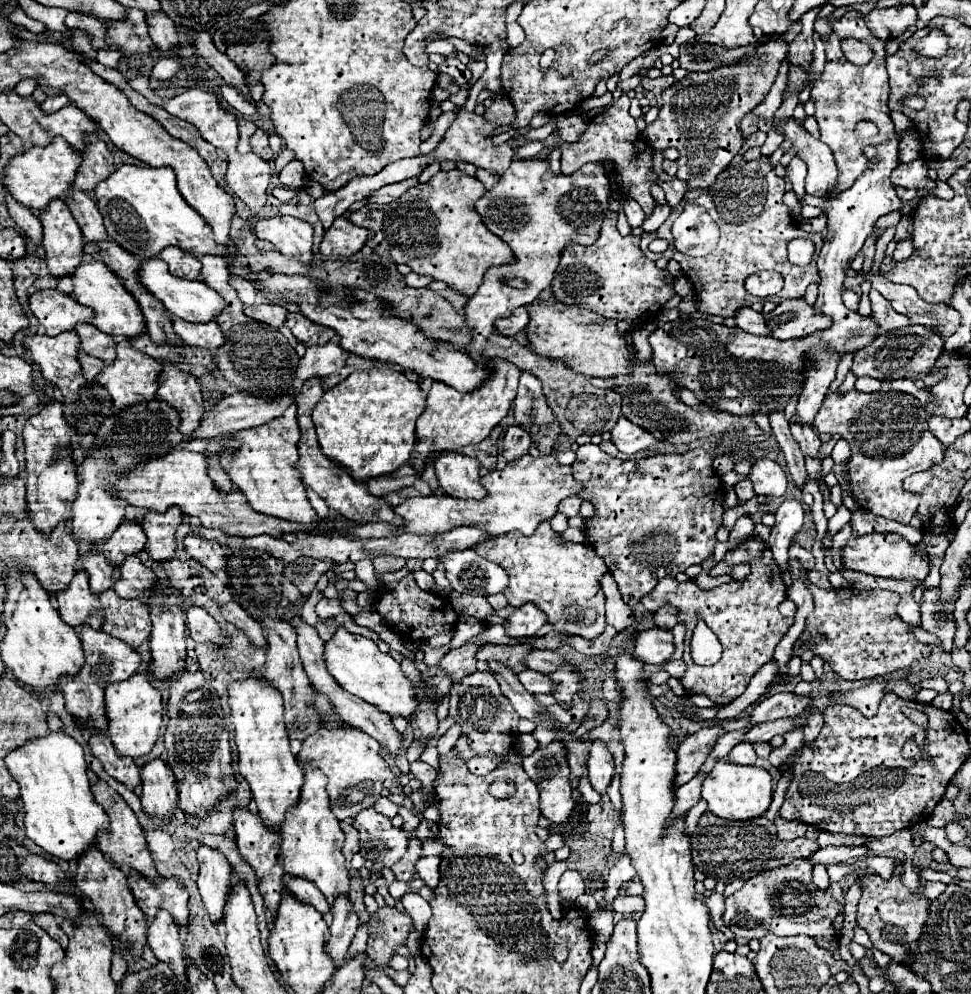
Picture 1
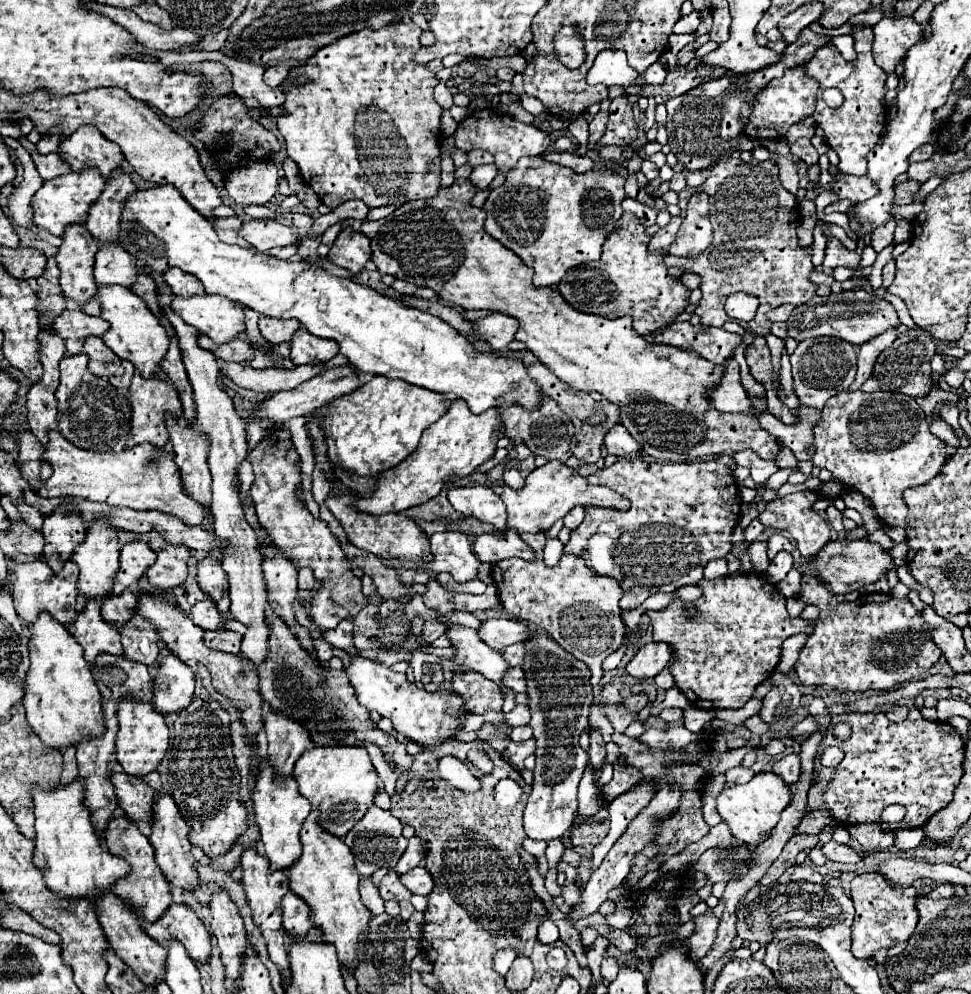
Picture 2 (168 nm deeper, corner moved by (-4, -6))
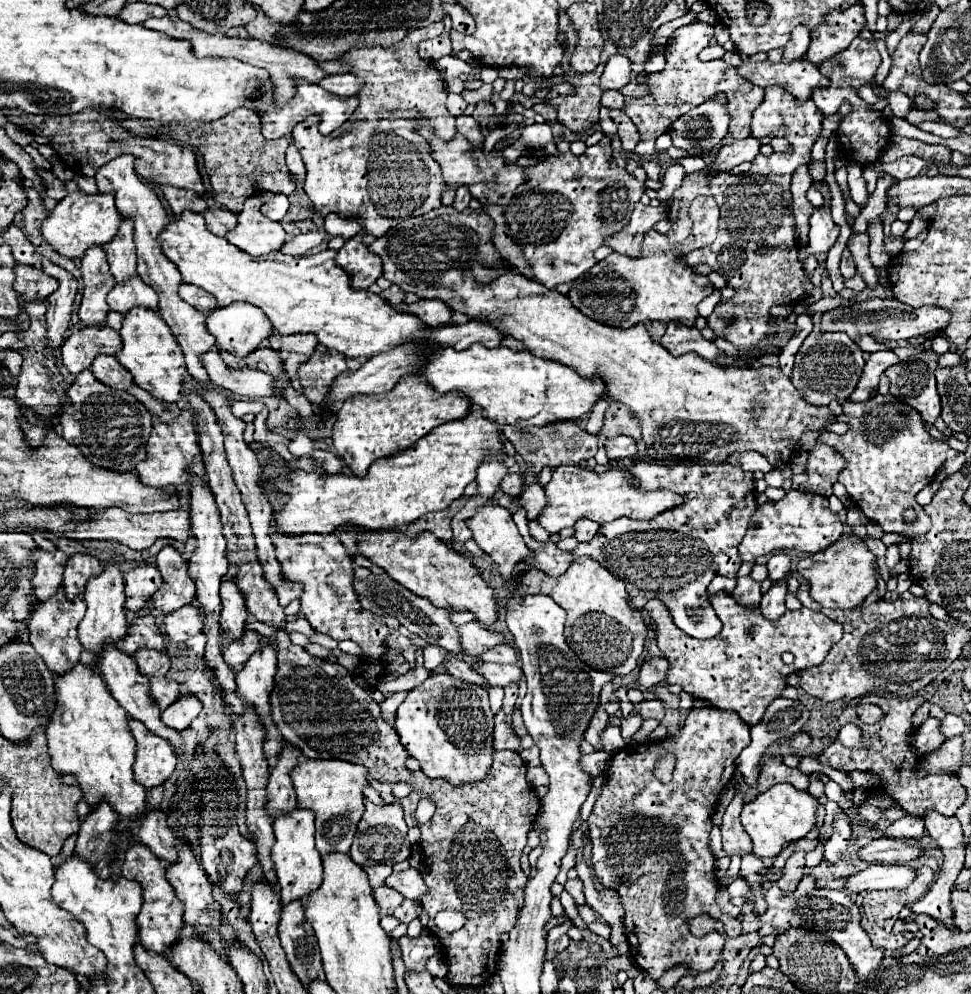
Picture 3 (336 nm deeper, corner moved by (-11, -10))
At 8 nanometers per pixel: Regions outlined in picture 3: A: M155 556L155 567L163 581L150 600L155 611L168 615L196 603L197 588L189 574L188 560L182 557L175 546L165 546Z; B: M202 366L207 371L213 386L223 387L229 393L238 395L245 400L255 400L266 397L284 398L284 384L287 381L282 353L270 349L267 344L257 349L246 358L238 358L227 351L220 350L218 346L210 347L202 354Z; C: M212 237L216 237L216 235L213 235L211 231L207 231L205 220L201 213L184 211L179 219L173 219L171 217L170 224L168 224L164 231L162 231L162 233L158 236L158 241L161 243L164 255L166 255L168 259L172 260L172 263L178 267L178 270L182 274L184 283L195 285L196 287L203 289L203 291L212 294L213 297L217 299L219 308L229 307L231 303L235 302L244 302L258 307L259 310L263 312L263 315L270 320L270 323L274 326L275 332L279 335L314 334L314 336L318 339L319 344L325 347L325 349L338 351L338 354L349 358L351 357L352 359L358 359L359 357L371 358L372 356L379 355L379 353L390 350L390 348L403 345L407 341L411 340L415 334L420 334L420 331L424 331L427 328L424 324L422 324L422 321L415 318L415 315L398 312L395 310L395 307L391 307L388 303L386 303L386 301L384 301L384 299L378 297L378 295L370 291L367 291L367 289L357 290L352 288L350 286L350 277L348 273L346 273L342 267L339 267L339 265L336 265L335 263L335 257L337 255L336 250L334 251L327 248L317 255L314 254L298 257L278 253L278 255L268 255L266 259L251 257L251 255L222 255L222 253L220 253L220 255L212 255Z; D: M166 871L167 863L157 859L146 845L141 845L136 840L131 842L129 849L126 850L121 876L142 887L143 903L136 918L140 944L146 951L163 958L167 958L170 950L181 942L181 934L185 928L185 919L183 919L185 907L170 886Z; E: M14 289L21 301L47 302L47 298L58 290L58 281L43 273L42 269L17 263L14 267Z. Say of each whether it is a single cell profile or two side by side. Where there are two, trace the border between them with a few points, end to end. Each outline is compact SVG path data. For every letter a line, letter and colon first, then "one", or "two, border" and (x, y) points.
A: one
B: two, border (221, 350), (220, 356), (232, 368), (253, 368), (269, 374), (275, 382), (275, 395)
C: one
D: one
E: one

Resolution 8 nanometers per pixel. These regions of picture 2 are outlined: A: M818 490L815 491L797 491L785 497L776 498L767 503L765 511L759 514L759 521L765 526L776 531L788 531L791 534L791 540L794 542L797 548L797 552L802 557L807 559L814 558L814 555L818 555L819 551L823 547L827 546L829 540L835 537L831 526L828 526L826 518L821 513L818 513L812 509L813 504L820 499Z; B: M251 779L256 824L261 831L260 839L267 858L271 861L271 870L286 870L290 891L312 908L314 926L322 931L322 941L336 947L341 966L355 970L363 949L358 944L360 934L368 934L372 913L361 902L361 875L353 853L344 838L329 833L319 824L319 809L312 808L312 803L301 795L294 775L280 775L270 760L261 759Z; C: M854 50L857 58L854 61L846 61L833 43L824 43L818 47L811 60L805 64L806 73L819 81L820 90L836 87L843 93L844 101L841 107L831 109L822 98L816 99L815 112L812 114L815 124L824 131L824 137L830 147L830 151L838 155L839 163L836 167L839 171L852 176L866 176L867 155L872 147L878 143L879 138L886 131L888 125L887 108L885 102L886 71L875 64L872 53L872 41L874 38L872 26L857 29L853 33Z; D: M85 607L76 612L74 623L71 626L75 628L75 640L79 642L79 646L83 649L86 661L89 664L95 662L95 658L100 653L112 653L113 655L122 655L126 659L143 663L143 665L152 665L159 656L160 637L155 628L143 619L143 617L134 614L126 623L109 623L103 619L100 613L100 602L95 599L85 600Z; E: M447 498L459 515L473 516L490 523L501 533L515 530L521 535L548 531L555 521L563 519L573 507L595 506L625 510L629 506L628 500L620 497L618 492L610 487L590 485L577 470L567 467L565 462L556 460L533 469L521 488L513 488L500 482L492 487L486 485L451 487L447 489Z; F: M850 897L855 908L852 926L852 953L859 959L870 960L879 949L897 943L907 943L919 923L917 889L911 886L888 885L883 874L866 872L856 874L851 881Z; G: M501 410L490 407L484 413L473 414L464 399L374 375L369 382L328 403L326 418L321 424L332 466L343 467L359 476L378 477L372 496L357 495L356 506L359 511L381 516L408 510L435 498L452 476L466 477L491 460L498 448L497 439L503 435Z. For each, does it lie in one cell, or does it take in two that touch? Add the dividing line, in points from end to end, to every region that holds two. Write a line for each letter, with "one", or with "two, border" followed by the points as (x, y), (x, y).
A: one
B: two, border (312, 808), (302, 822), (299, 831), (301, 853), (285, 869)
C: one
D: two, border (116, 624), (119, 639), (122, 654)
E: two, border (492, 487), (491, 489), (505, 505), (504, 532)
F: one
G: two, border (453, 397), (446, 411), (420, 434), (416, 449), (399, 464), (385, 470), (378, 477)

